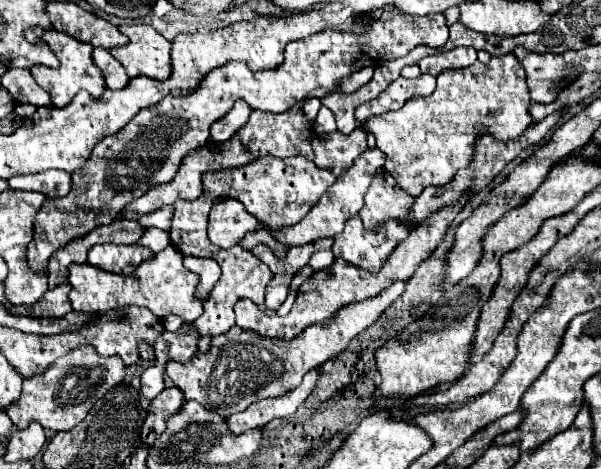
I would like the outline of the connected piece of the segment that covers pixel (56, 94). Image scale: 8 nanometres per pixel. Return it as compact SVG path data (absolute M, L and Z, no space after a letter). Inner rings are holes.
M30 29L30 33L26 33L26 39L28 41L38 41L38 39L46 41L60 61L58 69L50 69L44 65L36 65L34 69L30 69L36 83L50 93L50 101L54 107L66 107L80 89L86 89L96 99L104 93L106 83L104 83L102 71L92 61L92 49L94 49L92 45L82 45L80 41L74 41L74 37L66 37L66 33L58 33L58 31L42 33L42 29Z

